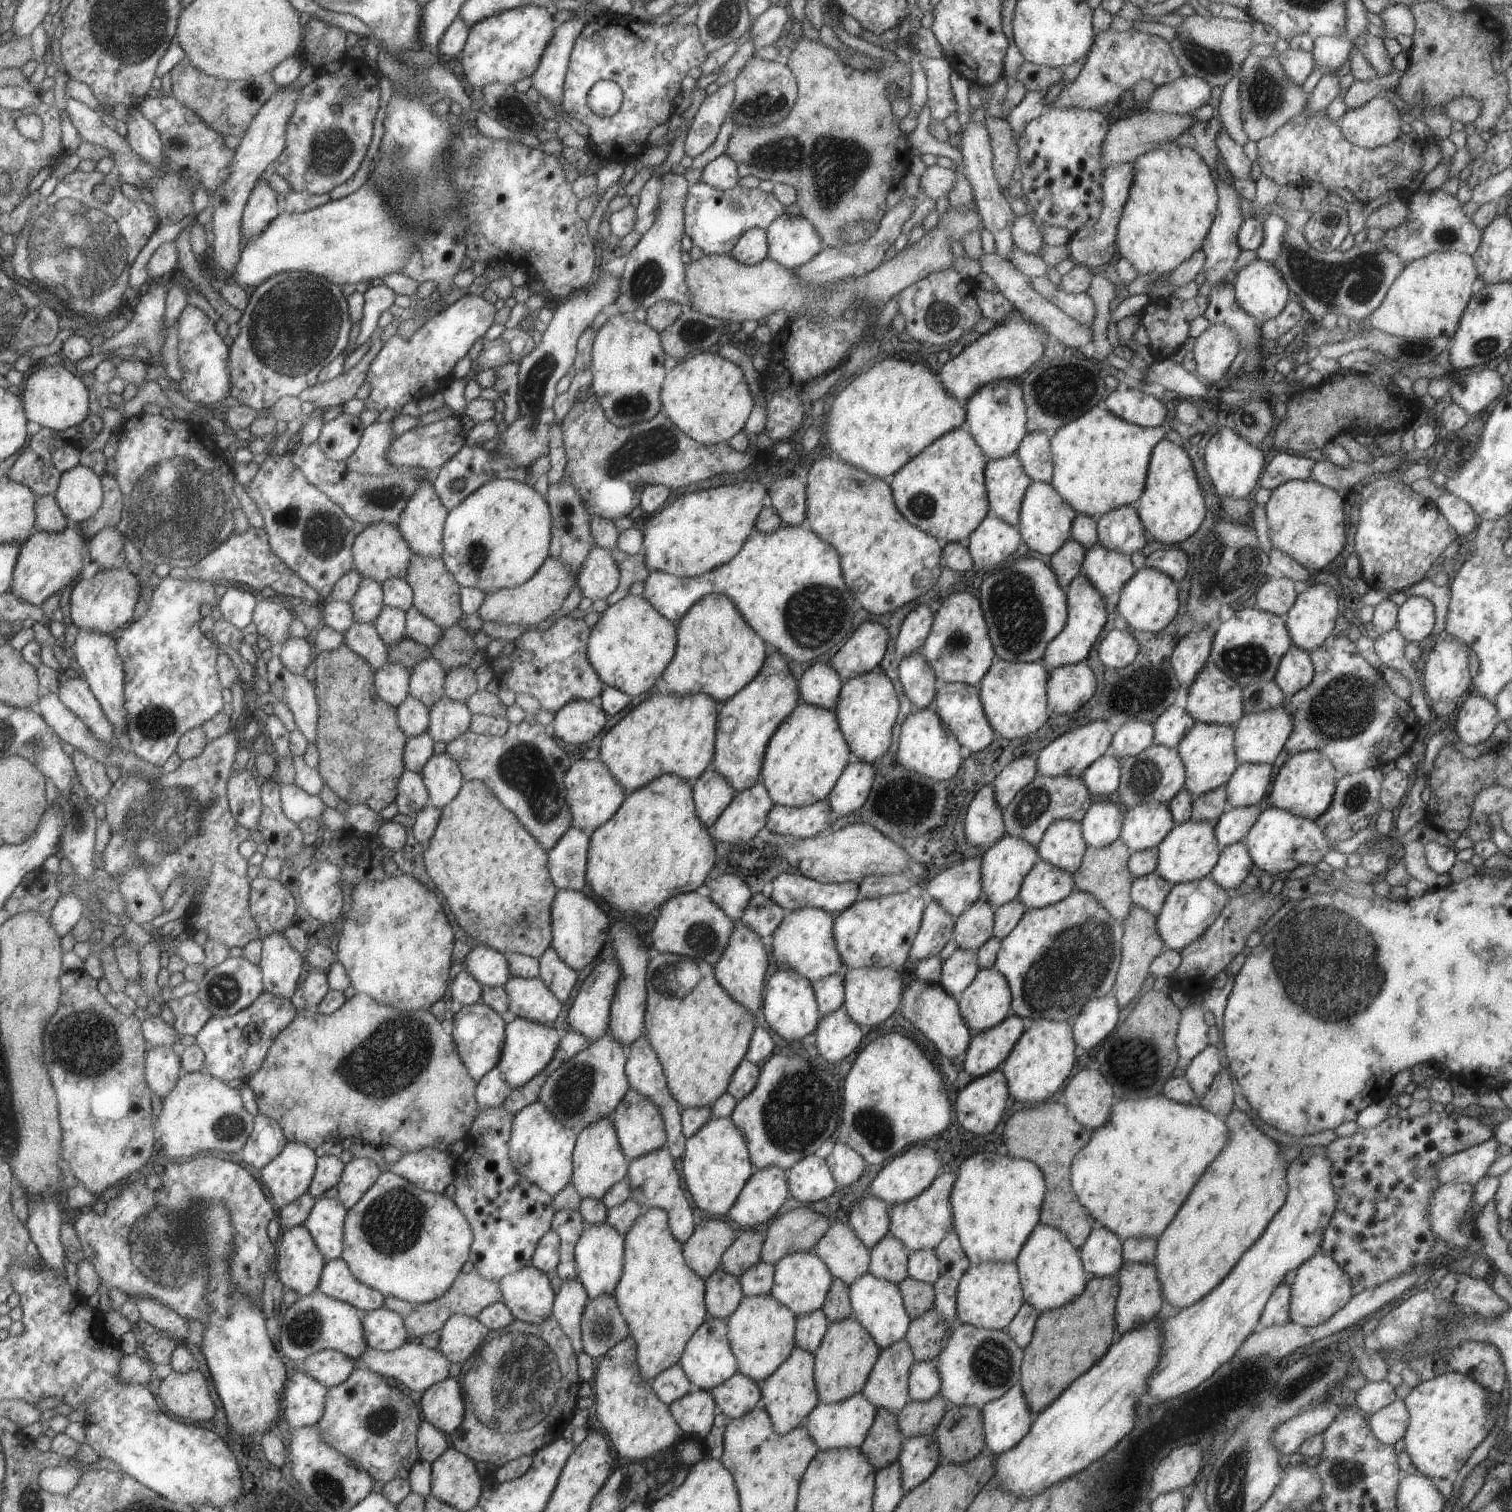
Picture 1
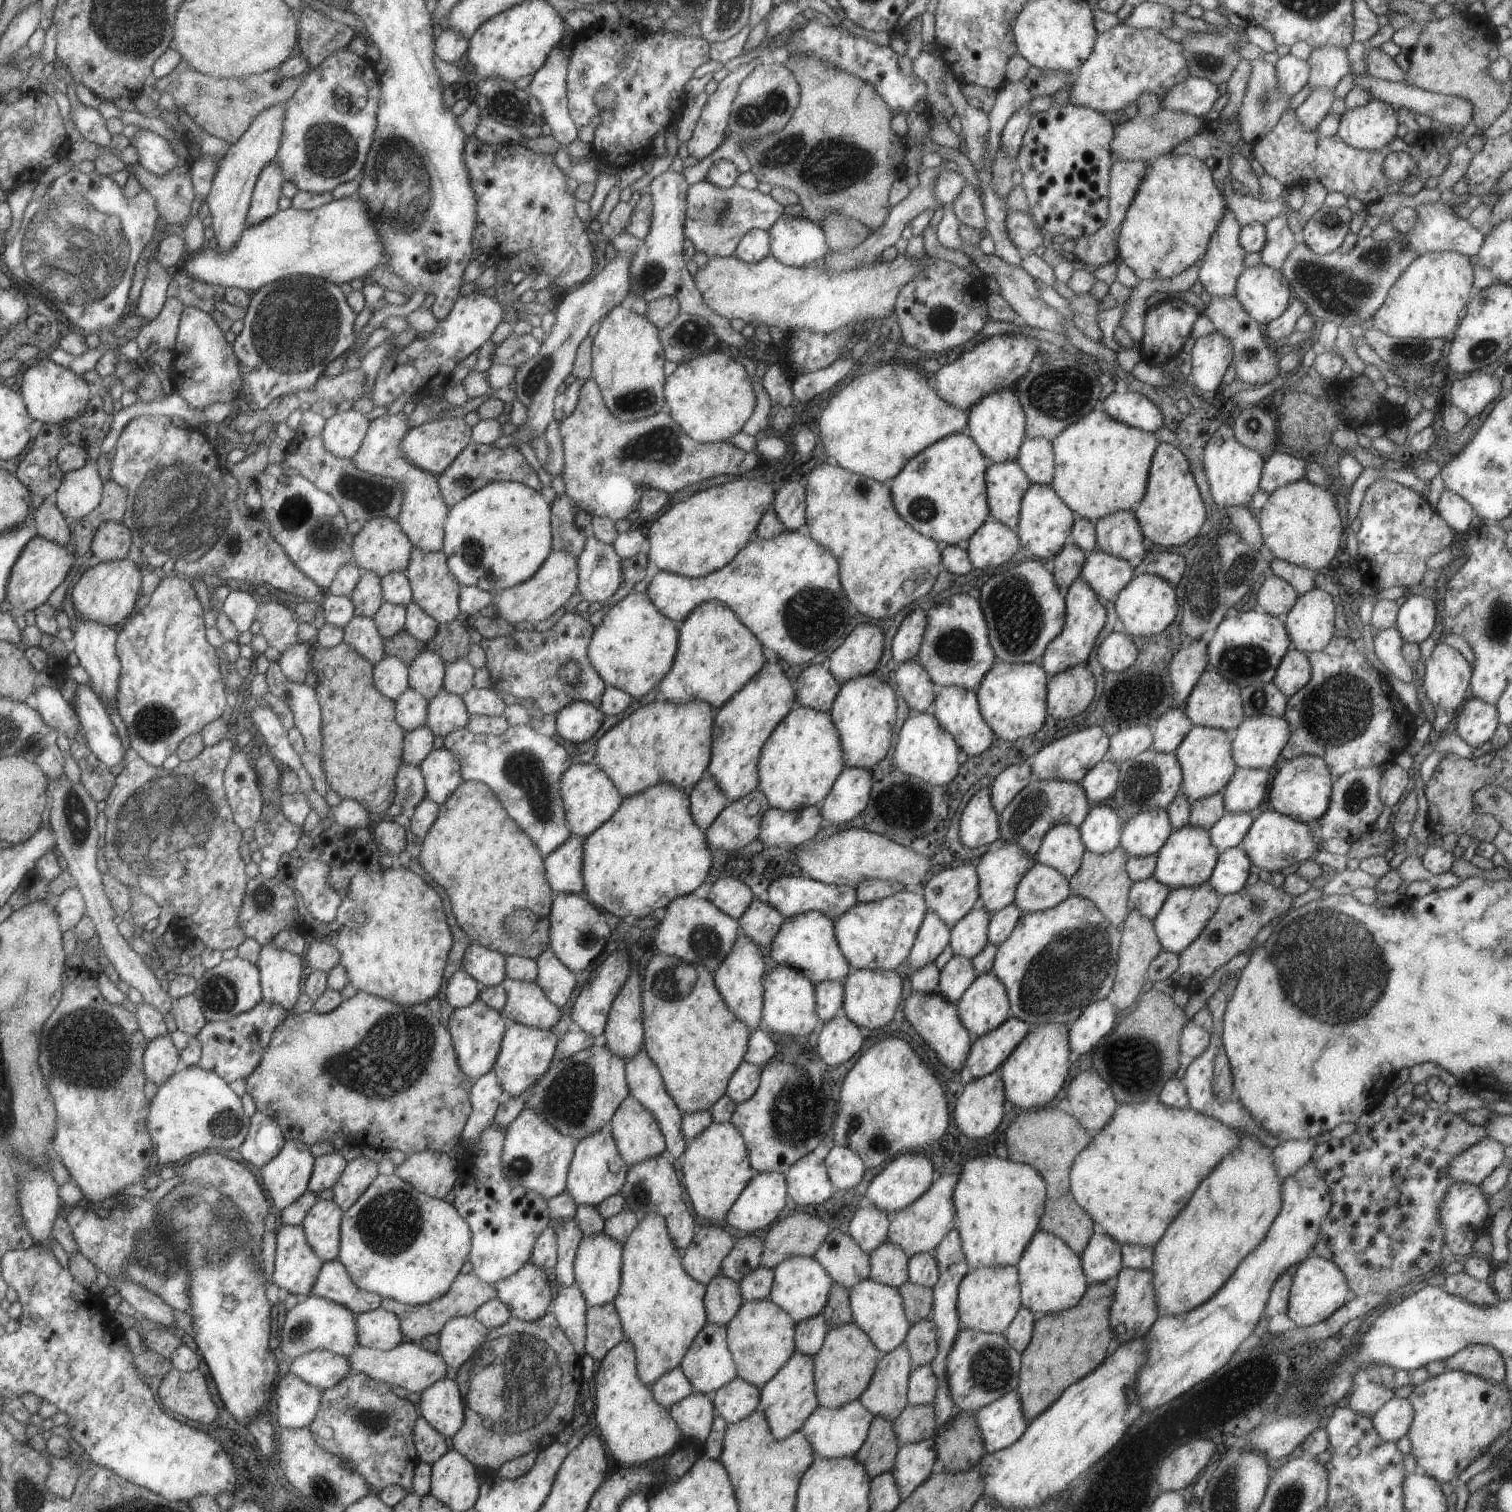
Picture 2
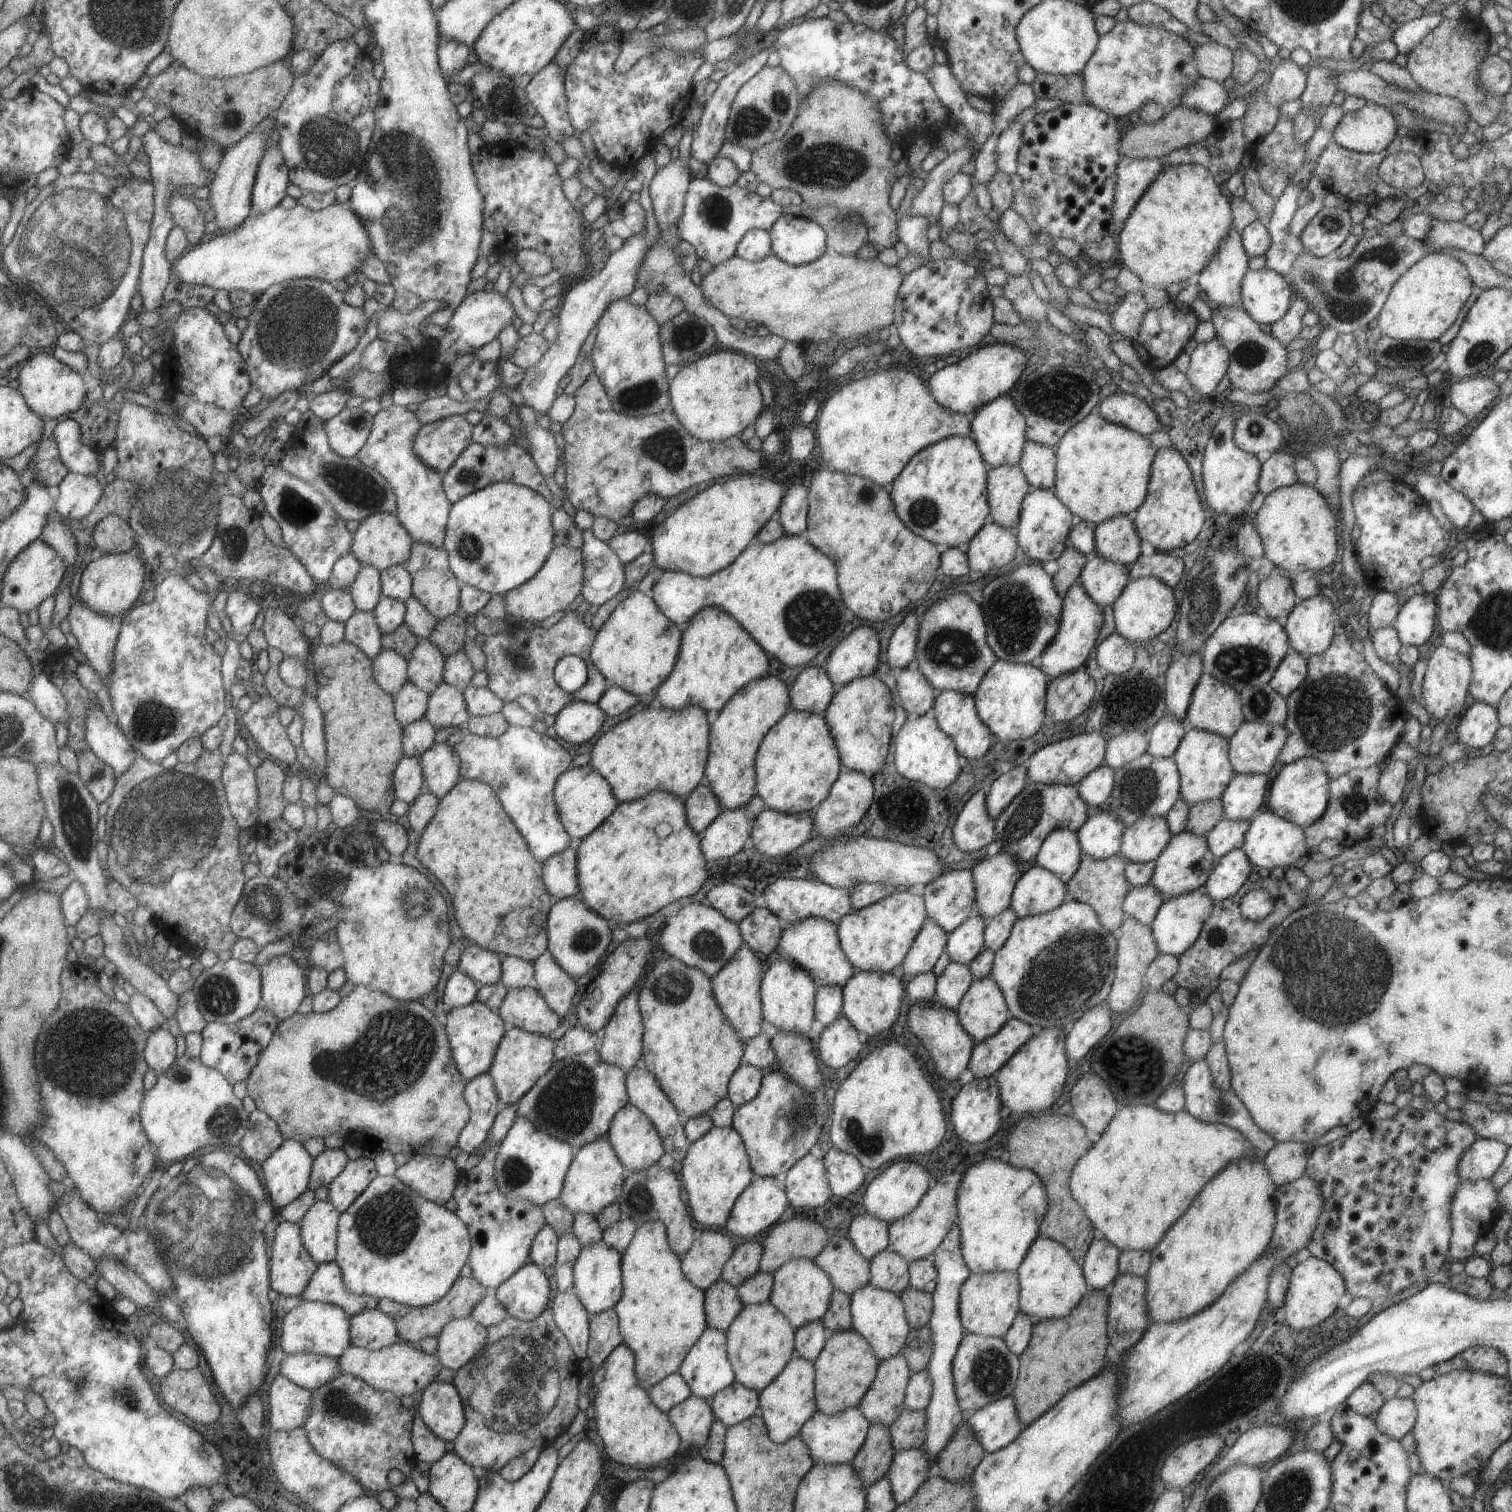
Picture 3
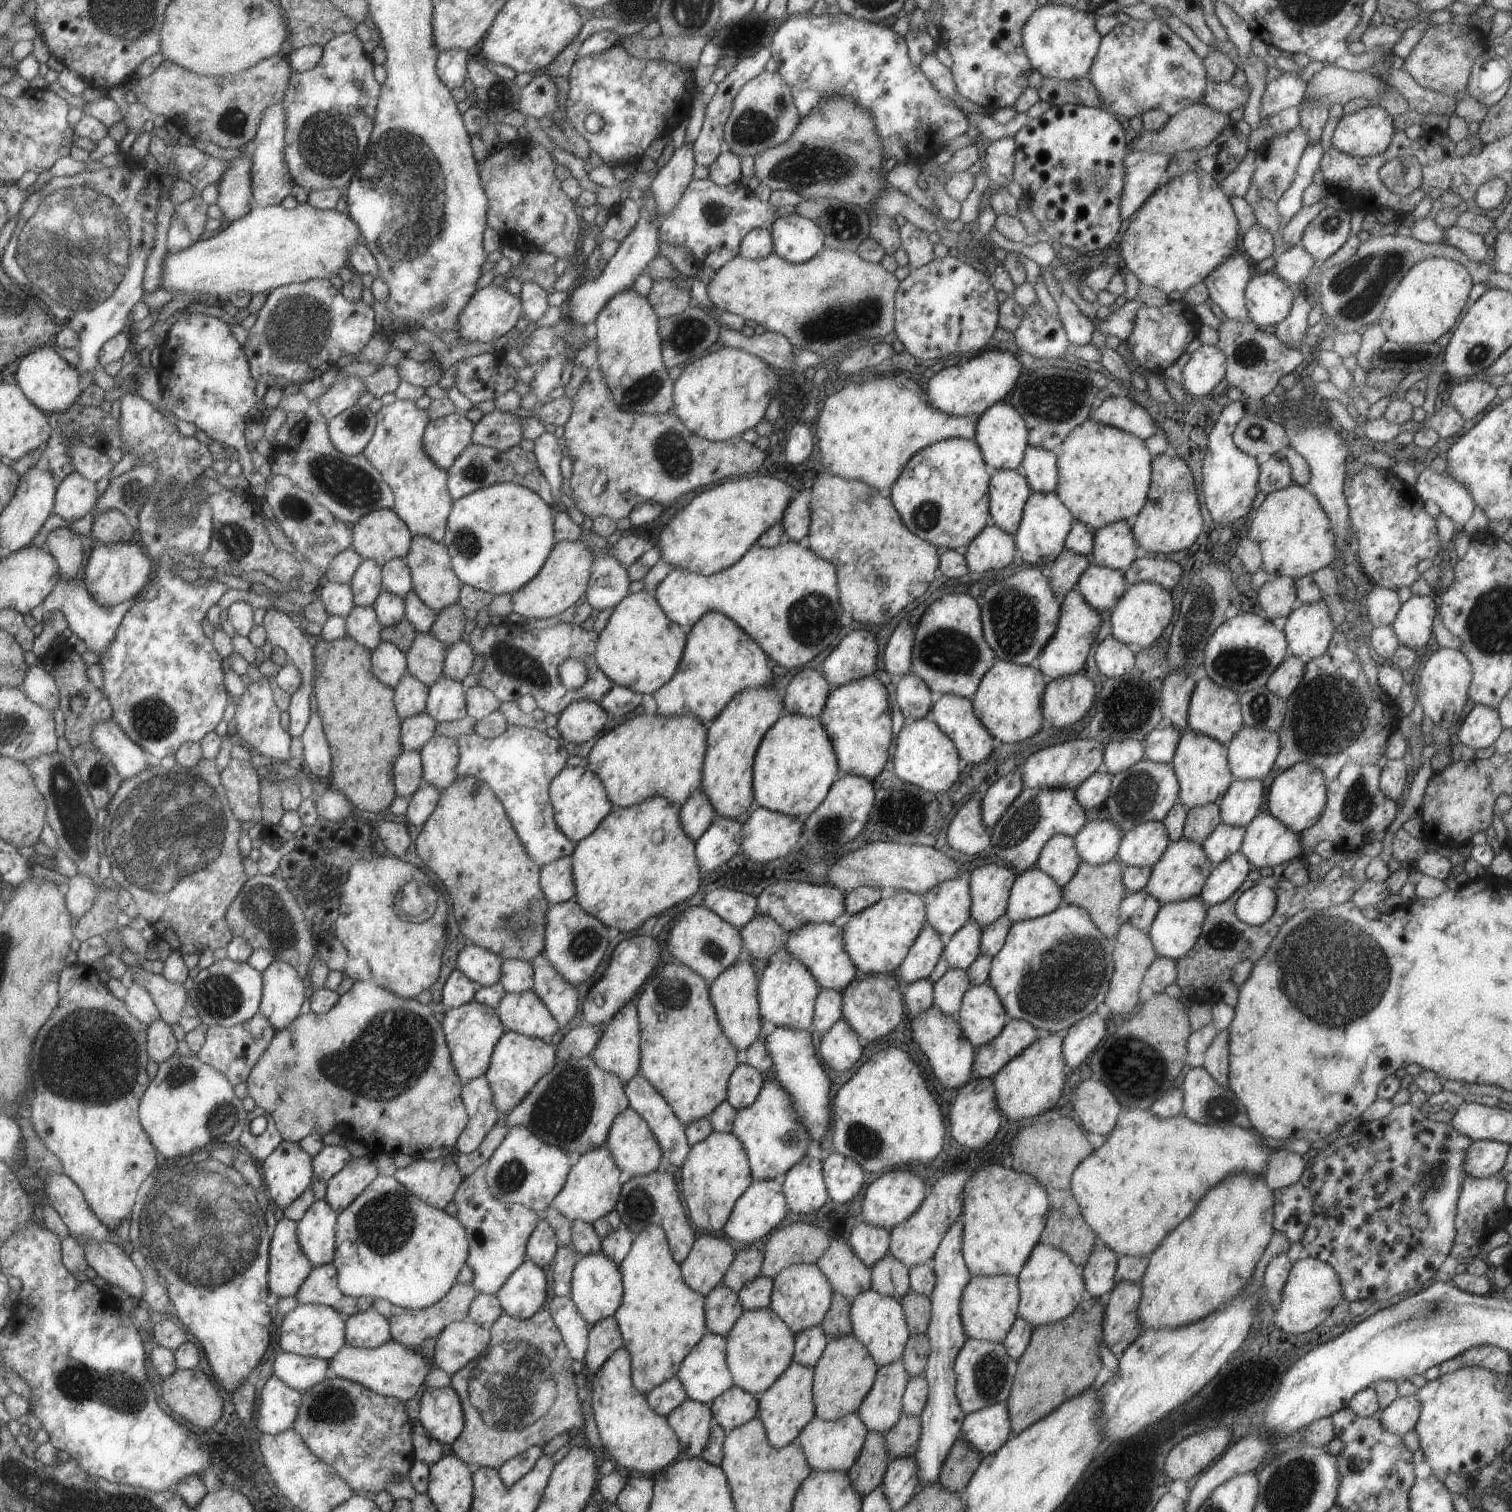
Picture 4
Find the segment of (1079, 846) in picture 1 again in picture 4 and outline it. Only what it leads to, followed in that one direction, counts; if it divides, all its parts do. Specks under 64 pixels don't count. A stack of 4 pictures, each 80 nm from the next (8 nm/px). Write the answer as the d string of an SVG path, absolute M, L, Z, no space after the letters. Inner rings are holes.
M1053 835L1042 846L1035 864L1048 877L1051 877L1059 888L1073 878L1080 863L1074 837L1069 835Z

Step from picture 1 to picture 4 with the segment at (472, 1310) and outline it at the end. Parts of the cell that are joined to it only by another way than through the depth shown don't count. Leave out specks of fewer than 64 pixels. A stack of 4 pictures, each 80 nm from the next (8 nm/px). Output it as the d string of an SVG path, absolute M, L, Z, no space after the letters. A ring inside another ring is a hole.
M456 1281L443 1298L422 1309L401 1308L383 1299L374 1299L372 1307L387 1319L391 1340L416 1350L425 1339L436 1339L450 1322L467 1319L469 1305L478 1294L478 1290L475 1290L472 1284Z

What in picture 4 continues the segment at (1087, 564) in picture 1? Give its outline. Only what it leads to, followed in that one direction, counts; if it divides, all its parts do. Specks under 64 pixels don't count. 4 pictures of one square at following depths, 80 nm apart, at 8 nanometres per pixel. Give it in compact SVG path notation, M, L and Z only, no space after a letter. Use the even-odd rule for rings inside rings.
M1093 562L1082 570L1075 589L1096 611L1112 610L1125 592L1126 580L1119 569L1099 566Z

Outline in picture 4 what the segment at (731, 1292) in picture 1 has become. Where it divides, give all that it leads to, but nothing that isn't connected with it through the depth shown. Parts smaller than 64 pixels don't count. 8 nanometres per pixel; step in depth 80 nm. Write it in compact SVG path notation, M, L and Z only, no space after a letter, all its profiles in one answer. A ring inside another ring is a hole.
M723 1284L714 1286L704 1296L704 1323L713 1334L725 1337L743 1311L738 1294Z

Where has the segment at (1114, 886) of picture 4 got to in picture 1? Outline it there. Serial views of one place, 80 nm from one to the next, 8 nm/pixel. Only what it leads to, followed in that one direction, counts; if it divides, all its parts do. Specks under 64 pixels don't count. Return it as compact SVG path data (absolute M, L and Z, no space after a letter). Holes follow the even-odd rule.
M1119 837L1101 848L1086 845L1081 864L1070 874L1075 890L1092 894L1117 920L1123 920L1133 905L1129 889L1134 878L1126 865L1130 852Z

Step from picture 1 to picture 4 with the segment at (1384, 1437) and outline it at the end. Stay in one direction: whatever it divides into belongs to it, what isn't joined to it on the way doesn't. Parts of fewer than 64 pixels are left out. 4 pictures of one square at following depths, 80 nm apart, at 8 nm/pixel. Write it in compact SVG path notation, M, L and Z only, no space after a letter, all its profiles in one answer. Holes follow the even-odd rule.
M1415 1395L1395 1397L1377 1414L1381 1426L1390 1433L1404 1435L1414 1428L1420 1413L1420 1404Z

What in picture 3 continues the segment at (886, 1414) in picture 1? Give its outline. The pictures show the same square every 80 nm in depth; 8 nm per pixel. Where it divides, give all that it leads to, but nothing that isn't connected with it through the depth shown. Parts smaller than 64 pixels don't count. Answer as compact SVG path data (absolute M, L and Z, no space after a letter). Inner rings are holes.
M871 1423L864 1443L849 1463L867 1488L882 1476L886 1476L894 1452L888 1426Z

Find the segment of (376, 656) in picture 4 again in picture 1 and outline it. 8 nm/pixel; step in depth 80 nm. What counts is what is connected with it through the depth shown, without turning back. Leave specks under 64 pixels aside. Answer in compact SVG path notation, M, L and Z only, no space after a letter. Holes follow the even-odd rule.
M385 663L374 672L374 687L377 696L383 702L396 708L408 695L409 677L410 672L403 665Z

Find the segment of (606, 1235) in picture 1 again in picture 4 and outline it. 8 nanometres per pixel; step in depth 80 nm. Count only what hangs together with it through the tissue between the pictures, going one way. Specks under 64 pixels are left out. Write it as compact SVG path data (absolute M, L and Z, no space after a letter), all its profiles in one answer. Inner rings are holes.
M601 1250L581 1255L572 1268L569 1296L589 1326L602 1318L613 1316L622 1301L622 1280L616 1262Z

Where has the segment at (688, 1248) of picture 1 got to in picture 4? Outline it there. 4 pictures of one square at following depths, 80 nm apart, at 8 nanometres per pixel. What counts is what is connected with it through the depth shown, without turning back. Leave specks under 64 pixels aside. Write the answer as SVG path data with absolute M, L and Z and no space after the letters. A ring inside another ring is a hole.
M697 1233L689 1254L680 1262L685 1284L705 1296L714 1286L721 1284L734 1253L729 1242L721 1236Z

